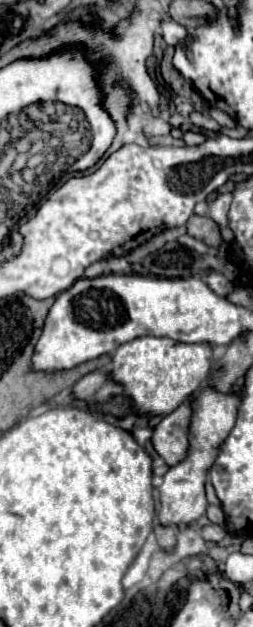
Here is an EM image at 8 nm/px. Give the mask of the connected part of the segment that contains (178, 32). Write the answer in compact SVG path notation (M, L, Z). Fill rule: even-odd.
M160 16L160 28L162 28L162 38L166 44L174 44L178 40L182 40L186 36L186 28L176 24L174 20L170 20L168 16Z

